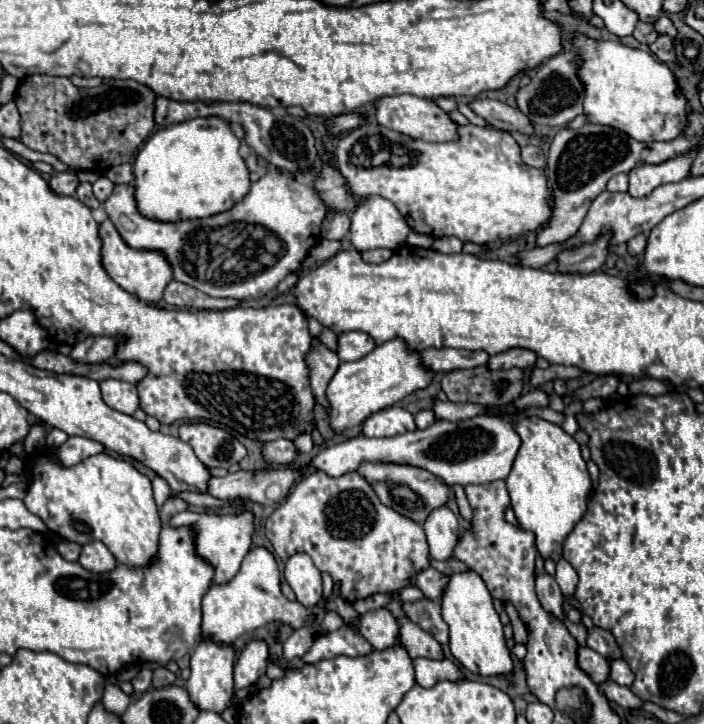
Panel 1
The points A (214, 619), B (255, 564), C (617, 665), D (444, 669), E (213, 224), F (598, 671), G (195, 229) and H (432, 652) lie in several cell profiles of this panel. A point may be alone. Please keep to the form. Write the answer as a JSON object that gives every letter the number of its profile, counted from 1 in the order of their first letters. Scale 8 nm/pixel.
{"A":1,"B":1,"C":2,"D":3,"E":4,"F":5,"G":4,"H":6}

